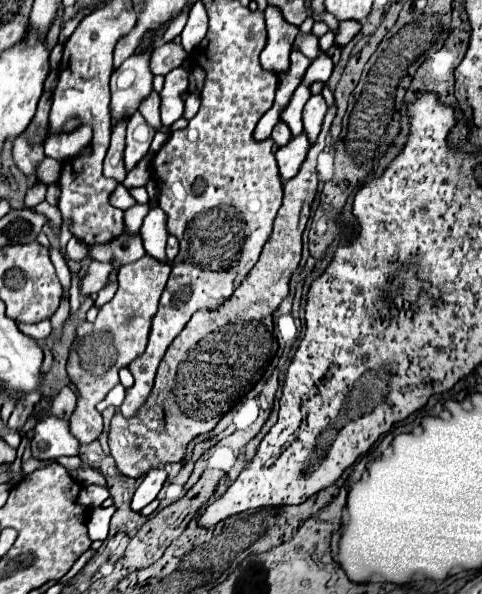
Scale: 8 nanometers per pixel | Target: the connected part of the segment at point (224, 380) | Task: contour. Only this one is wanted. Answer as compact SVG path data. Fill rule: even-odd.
M321 132L317 142L309 148L297 176L285 182L283 206L275 218L273 234L263 246L259 262L233 292L231 300L215 312L195 312L181 334L169 344L145 408L127 420L121 414L113 416L109 448L121 474L139 478L151 468L181 462L189 442L199 434L213 430L217 422L263 378L279 348L273 334L273 312L289 296L291 274L301 262L303 230L319 184L315 170L317 156L323 148L325 134Z

